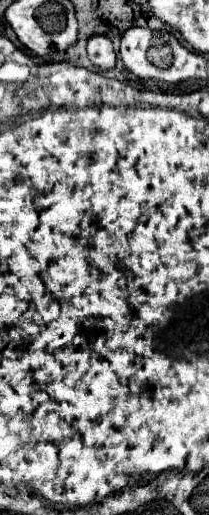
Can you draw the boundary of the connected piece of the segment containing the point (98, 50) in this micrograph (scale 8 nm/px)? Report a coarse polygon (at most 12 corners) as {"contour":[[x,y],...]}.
{"contour":[[105,35],[87,41],[89,61],[99,69],[117,63],[113,43]]}

